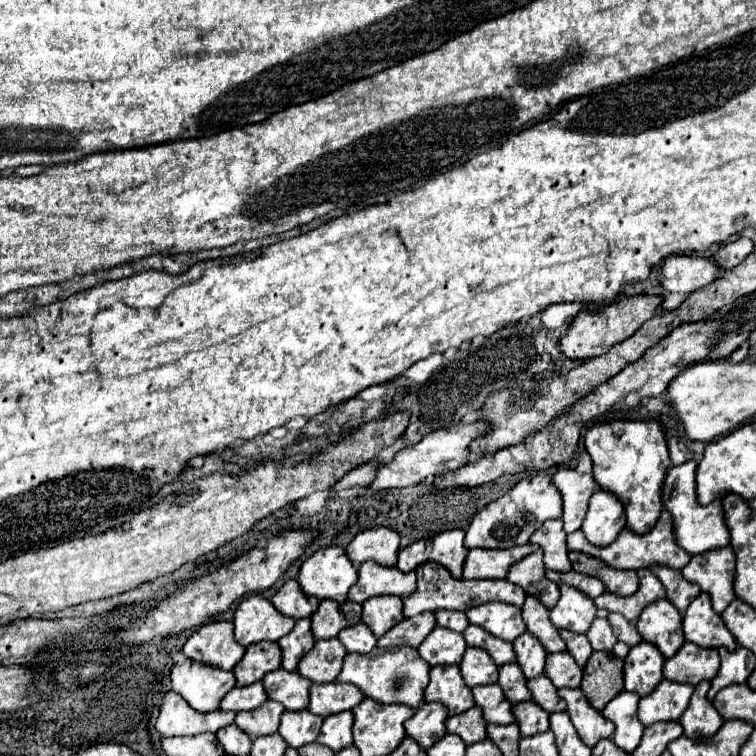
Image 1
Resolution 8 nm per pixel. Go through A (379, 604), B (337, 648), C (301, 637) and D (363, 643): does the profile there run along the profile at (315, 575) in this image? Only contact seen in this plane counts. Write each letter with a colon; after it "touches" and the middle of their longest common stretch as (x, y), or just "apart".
A: apart
B: apart
C: apart
D: apart

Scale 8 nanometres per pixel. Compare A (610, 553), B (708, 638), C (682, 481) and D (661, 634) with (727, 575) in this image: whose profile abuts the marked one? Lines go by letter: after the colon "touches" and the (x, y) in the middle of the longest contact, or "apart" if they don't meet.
A: touches (687, 563)
B: touches (711, 602)
C: touches (710, 549)
D: apart

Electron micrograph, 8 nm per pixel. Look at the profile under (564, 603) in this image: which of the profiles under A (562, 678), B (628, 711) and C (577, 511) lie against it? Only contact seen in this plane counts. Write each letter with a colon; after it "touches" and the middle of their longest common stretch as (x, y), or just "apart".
A: apart
B: apart
C: apart

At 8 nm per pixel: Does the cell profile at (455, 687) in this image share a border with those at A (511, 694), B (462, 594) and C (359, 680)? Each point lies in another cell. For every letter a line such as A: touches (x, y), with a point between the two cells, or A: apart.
A: apart
B: apart
C: touches (427, 685)

